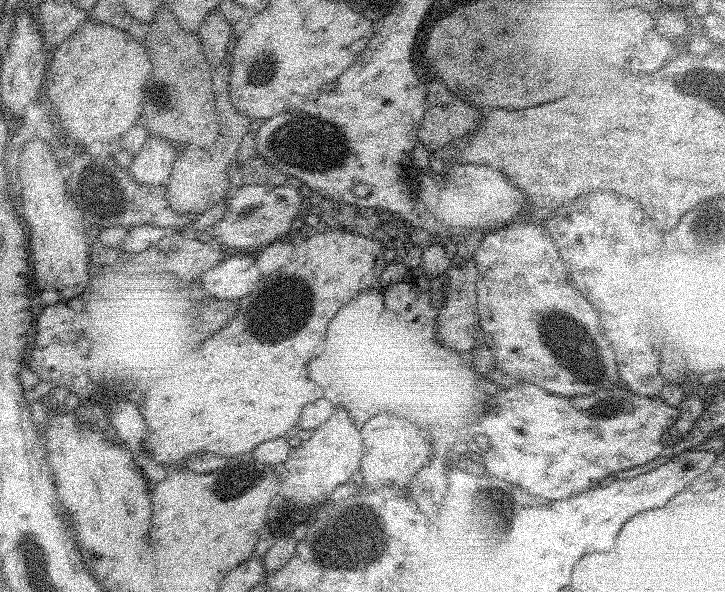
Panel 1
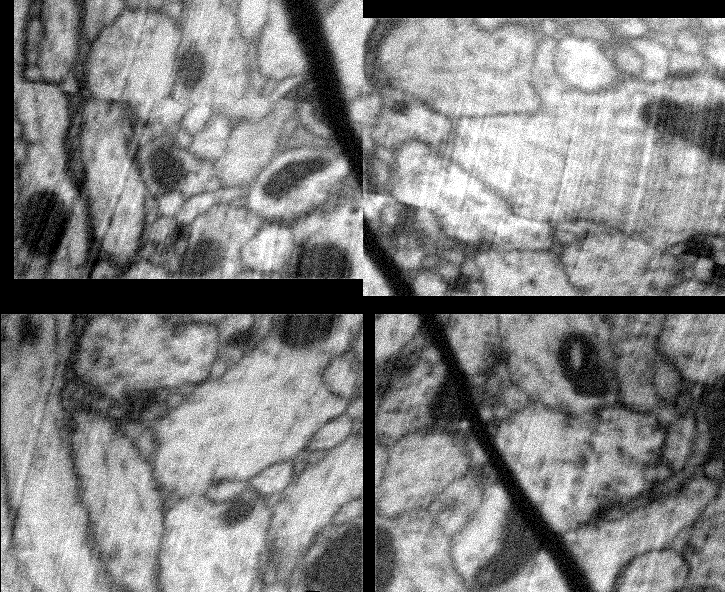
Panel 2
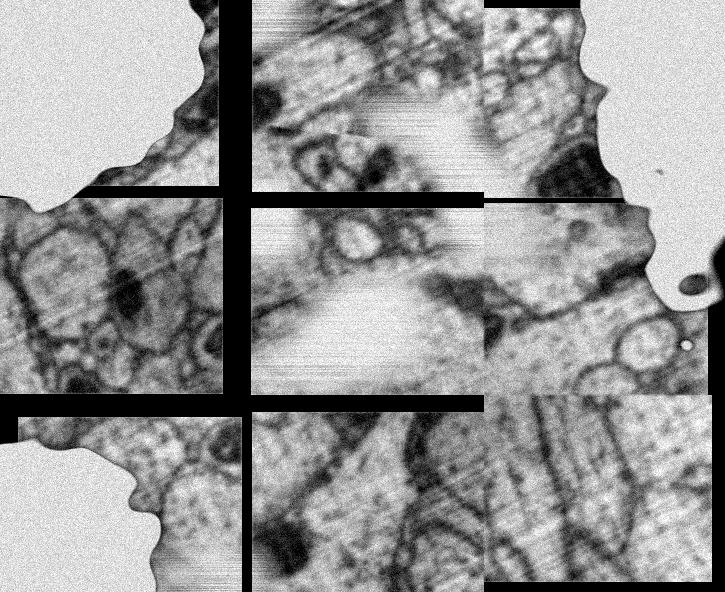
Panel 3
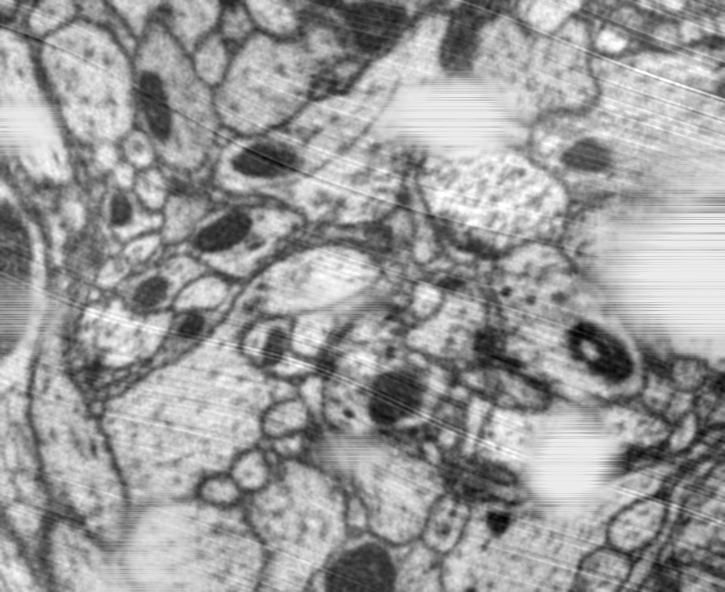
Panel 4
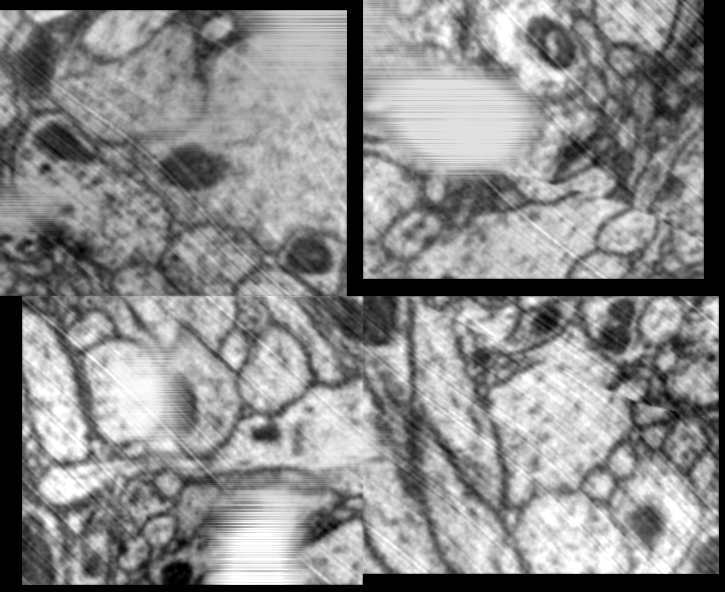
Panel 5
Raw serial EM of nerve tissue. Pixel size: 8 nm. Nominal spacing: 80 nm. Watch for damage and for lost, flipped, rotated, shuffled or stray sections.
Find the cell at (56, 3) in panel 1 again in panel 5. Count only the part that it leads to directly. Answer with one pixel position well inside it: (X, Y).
(96, 325)

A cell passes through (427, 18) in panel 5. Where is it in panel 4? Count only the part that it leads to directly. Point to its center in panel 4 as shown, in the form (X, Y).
(449, 335)

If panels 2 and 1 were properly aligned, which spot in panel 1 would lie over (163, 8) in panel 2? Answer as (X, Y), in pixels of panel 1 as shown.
(126, 35)

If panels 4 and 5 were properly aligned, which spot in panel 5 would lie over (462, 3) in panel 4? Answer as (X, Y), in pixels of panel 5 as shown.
(33, 29)

